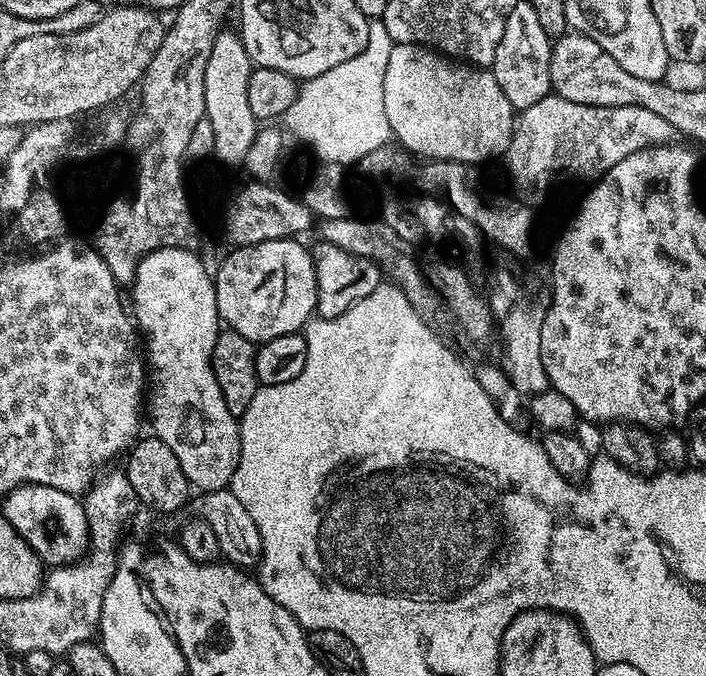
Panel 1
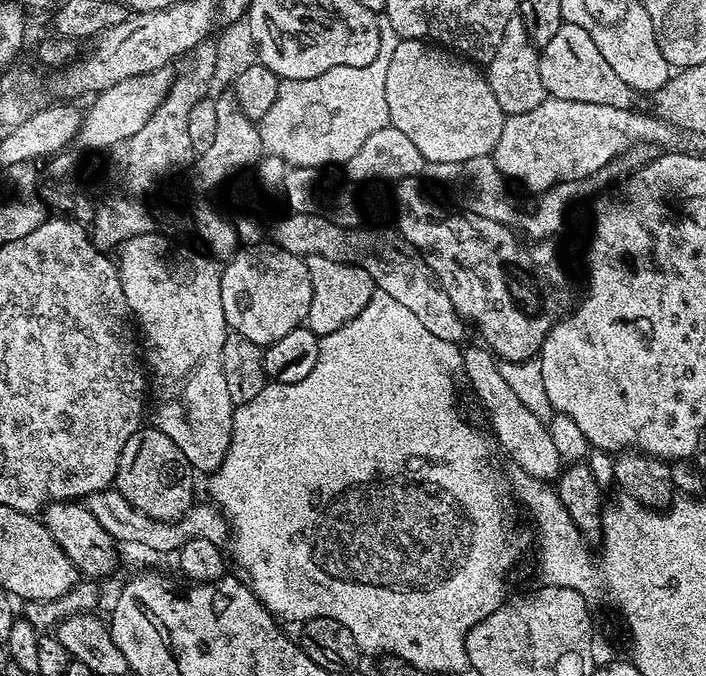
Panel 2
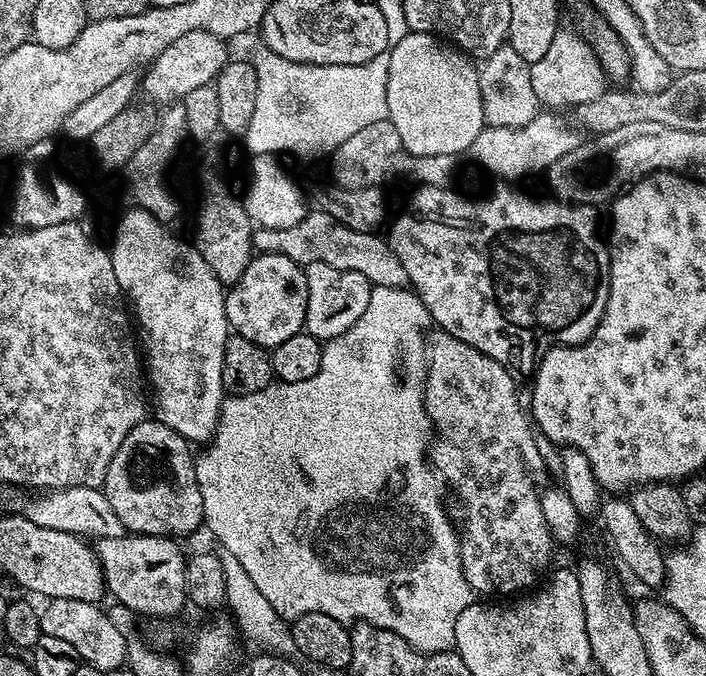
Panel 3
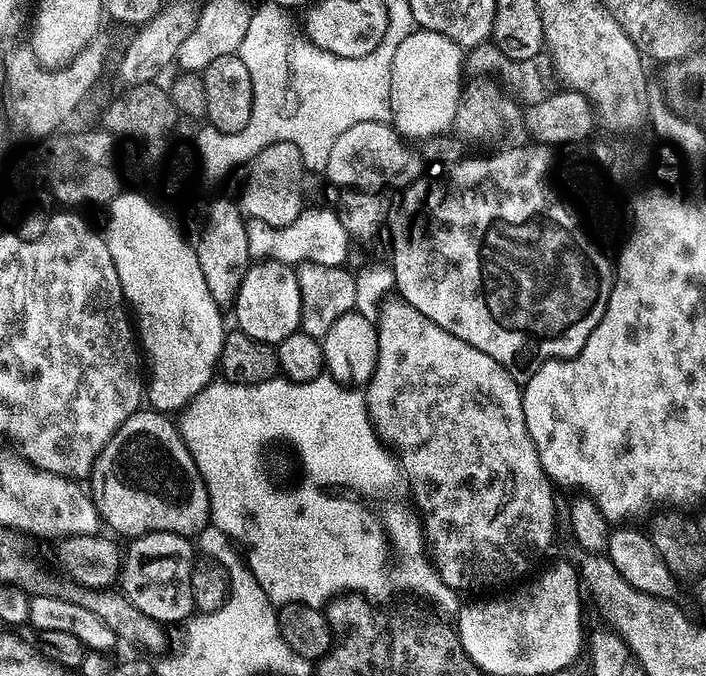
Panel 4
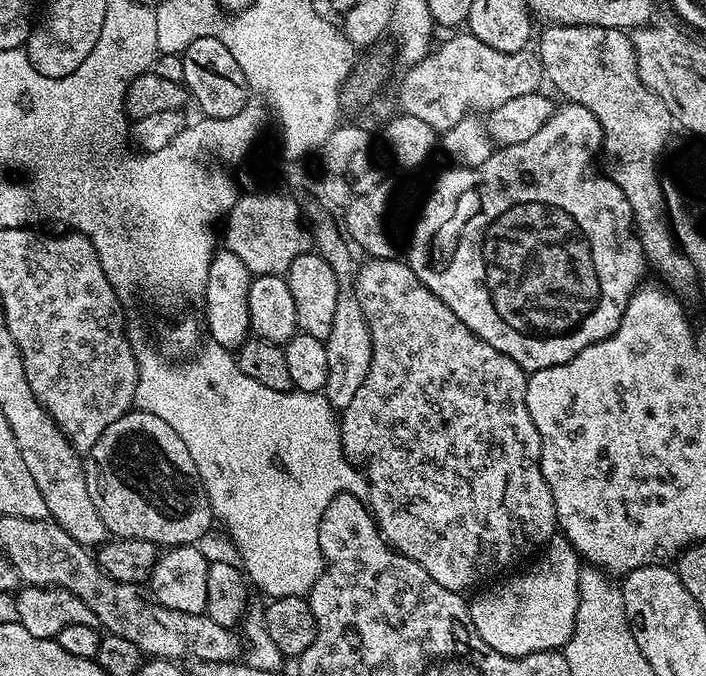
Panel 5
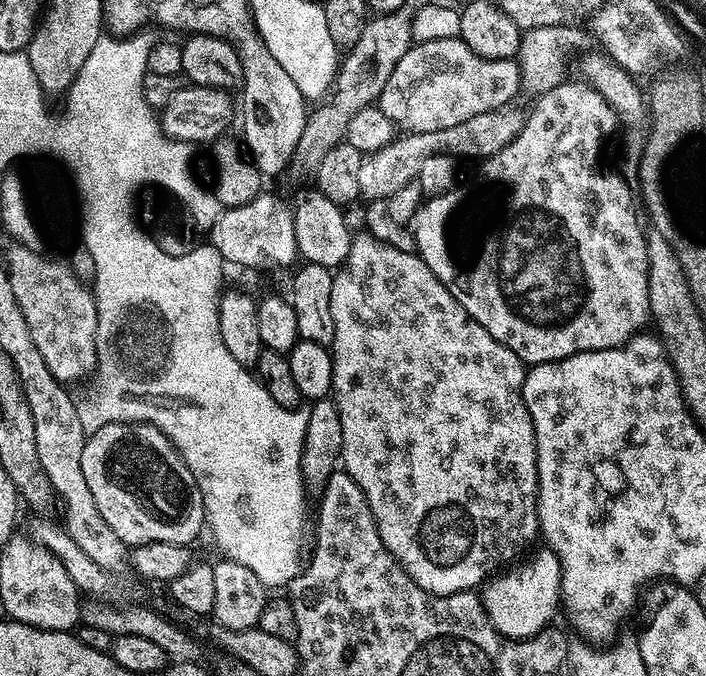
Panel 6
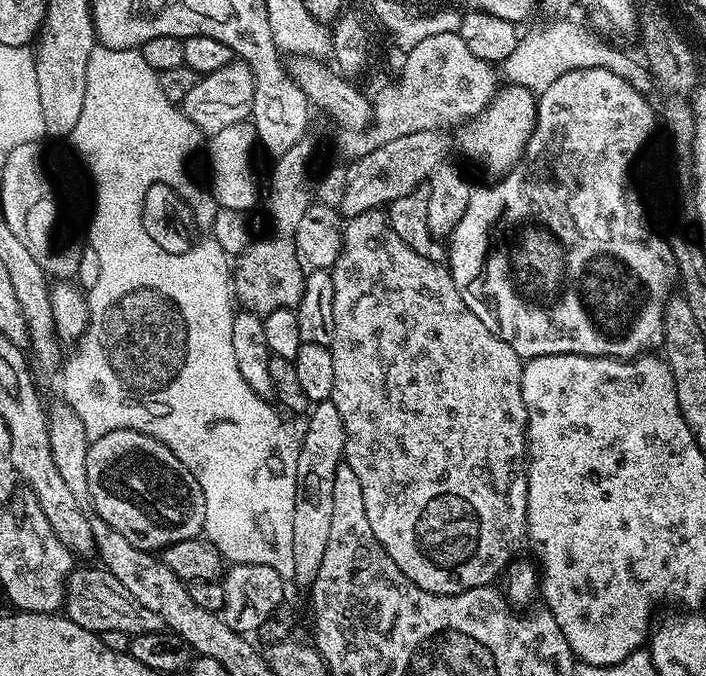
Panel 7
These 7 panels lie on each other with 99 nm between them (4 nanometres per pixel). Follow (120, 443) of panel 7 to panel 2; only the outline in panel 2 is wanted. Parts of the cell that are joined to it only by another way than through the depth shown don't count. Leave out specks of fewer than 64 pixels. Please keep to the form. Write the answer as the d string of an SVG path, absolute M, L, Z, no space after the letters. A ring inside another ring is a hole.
M144 426L128 439L126 446L122 446L114 488L126 498L126 502L130 502L130 506L142 510L142 514L159 520L177 520L182 514L186 514L186 510L194 503L192 491L196 484L192 481L192 476L194 477L194 470L190 462L186 462L186 454L182 454L182 450L178 450L178 446L174 446L174 442L170 442L170 438L166 438L166 434L162 434L159 428Z

